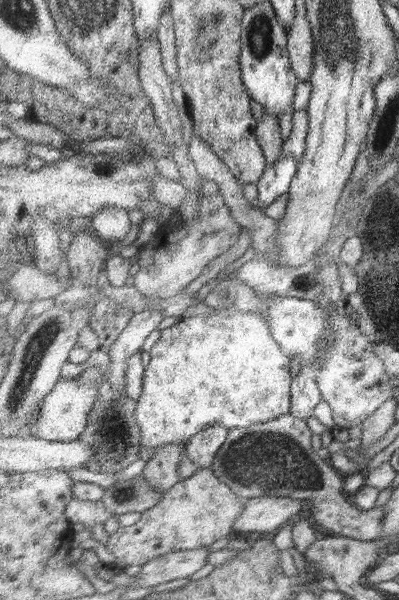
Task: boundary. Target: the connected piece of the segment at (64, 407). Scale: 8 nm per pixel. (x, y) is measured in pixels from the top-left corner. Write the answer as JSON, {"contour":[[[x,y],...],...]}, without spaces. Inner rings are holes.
{"contour":[[[88,367],[84,373],[74,379],[60,379],[50,396],[44,399],[40,410],[40,419],[27,429],[27,434],[47,441],[71,443],[80,439],[80,435],[88,429],[90,413],[94,411],[98,401],[98,389],[104,381],[105,374],[100,371],[102,367]]]}

